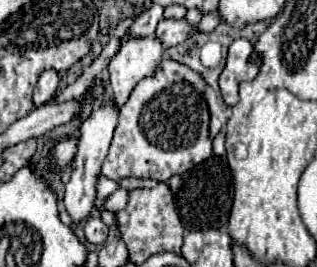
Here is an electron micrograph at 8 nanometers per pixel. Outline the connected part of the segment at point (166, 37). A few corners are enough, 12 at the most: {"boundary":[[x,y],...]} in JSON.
{"boundary":[[186,18],[162,20],[156,36],[176,46],[188,40],[192,24]]}

